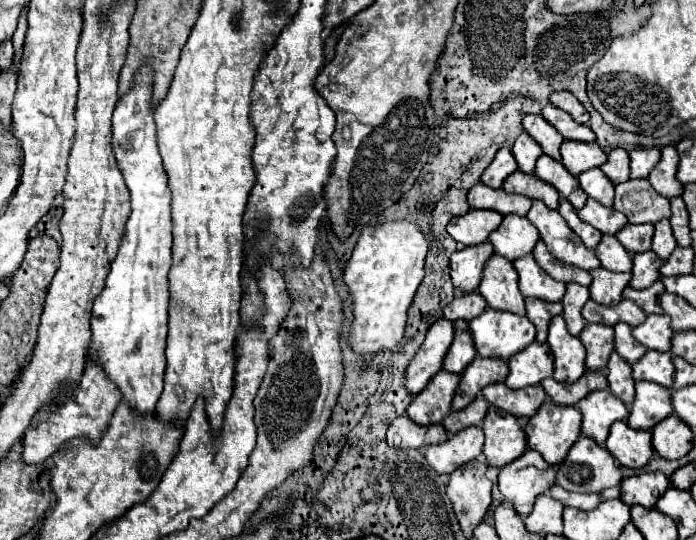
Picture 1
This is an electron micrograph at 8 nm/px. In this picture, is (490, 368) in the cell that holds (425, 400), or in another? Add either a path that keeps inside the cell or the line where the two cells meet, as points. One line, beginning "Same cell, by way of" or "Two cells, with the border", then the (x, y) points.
Two cells, with the border (451, 410), (451, 404), (454, 398), (454, 393), (456, 392), (456, 387), (460, 382), (461, 374)

